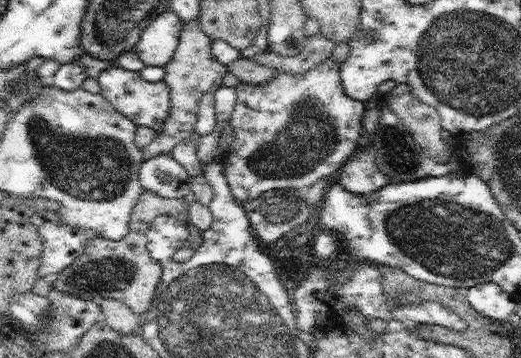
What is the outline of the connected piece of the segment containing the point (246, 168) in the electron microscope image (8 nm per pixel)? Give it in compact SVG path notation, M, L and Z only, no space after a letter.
M322 61L302 74L278 71L278 74L267 82L256 85L241 82L235 89L237 101L230 124L233 138L228 153L224 156L223 169L230 190L239 203L258 198L268 190L305 190L342 168L356 153L365 117L364 104L345 93L340 64L336 61Z

